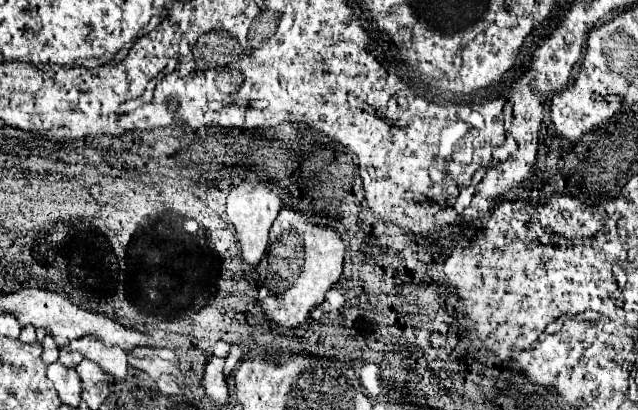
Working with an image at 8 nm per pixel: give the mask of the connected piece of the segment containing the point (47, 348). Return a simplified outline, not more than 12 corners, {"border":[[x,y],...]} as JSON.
{"border":[[50,335],[42,341],[42,363],[58,361],[58,345]]}

